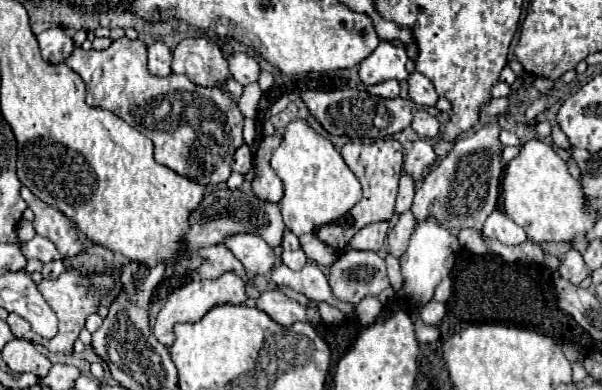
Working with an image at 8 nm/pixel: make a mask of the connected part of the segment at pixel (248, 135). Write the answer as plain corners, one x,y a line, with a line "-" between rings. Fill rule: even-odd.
244,118
243,125
243,139
248,143
248,145
252,145
256,138
256,122
254,119

